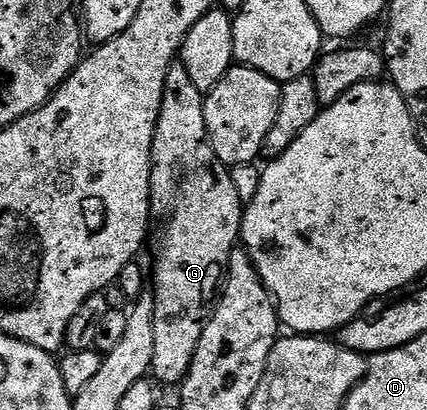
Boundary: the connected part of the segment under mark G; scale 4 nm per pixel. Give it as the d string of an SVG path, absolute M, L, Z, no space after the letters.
M176 60L165 76L165 92L161 96L161 112L157 116L151 153L151 209L156 219L164 218L163 227L159 230L159 251L155 254L155 275L149 278L150 285L151 282L155 285L155 343L150 373L156 383L164 382L174 387L182 383L183 377L191 370L201 332L205 332L217 305L217 295L225 281L229 256L240 245L245 198L239 195L231 174L228 167L217 161L207 141L204 91L193 84L183 61Z

